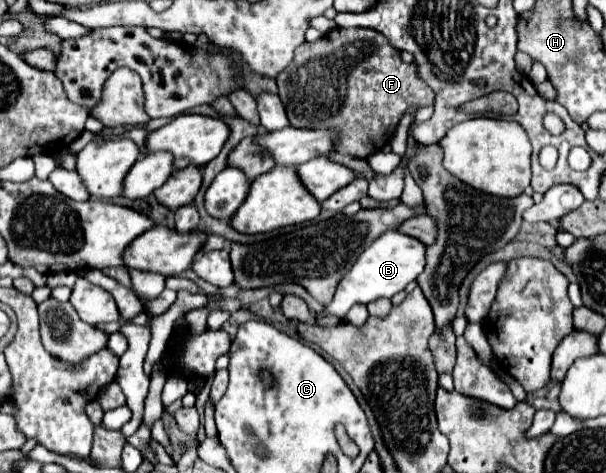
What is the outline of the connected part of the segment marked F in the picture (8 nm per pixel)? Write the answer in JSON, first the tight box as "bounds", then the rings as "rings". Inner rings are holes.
{"bounds":[277,29,435,159],"rings":[[[333,29],[315,43],[303,43],[295,51],[291,67],[283,69],[283,75],[277,77],[277,85],[293,127],[335,129],[335,151],[357,159],[381,151],[411,107],[421,109],[435,103],[433,91],[417,77],[415,65],[403,63],[399,51],[373,29]],[[313,93],[335,97],[327,97],[325,101],[319,99],[317,103]],[[351,129],[357,129],[357,135],[347,141],[345,131]]]}

